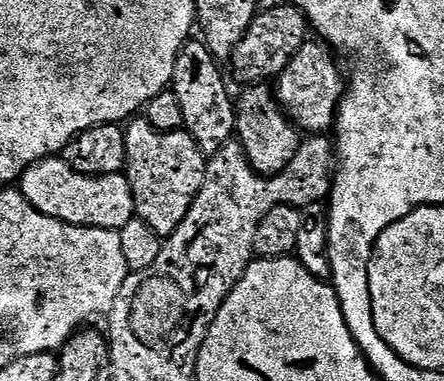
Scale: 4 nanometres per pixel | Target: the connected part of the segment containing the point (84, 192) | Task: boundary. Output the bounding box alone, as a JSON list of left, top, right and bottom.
[17,157,137,231]

